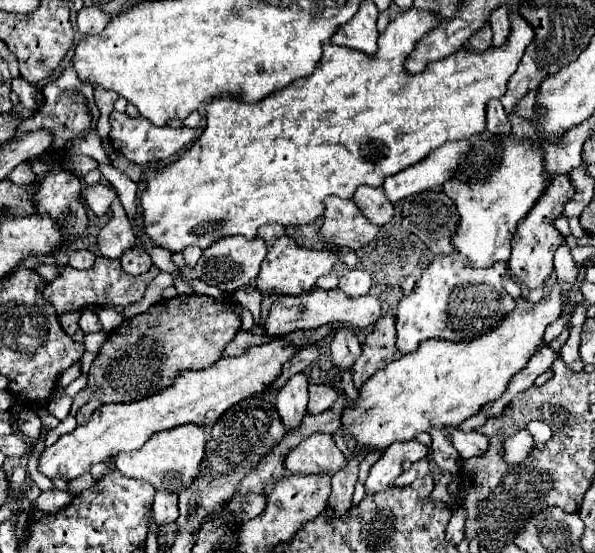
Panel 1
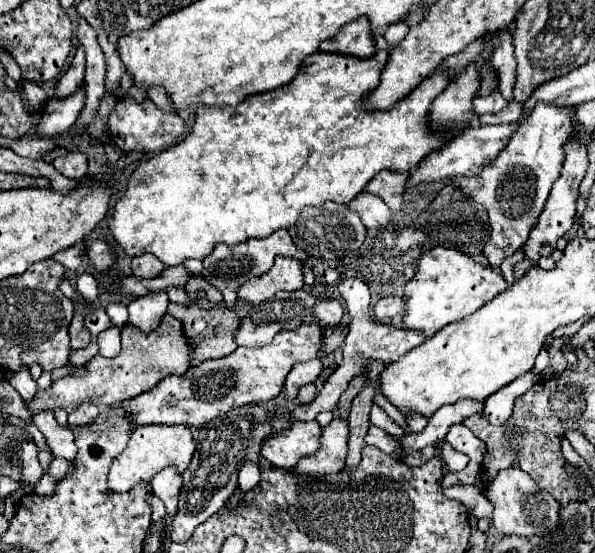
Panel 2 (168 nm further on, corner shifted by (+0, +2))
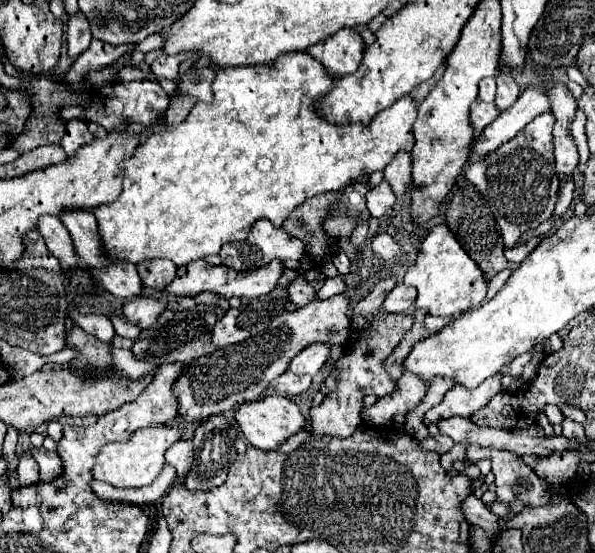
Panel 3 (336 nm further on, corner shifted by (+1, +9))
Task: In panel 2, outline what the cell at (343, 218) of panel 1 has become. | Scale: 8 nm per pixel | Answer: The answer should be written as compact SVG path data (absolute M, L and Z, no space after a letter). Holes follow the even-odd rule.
M368 192L358 194L348 206L358 210L360 218L366 224L368 230L384 228L392 220L392 210L382 202L382 198L374 196L374 194L368 194Z

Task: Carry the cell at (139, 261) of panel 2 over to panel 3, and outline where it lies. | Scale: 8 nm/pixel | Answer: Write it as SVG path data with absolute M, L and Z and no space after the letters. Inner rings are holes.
M147 259L137 265L137 271L147 287L161 291L167 283L173 281L177 267L169 259Z

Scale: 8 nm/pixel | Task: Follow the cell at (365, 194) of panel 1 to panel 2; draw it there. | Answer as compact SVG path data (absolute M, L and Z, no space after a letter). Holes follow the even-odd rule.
M382 170L382 174L378 174L366 186L366 192L380 196L390 206L390 210L396 212L396 210L400 210L408 178L410 178L410 172L406 172L406 174L390 174L390 170Z

